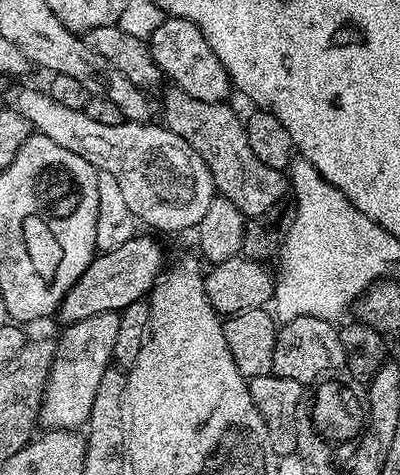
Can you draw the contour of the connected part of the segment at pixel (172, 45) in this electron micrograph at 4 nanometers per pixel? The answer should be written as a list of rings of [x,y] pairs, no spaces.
[[[166,16],[165,22],[147,38],[149,54],[155,59],[162,74],[169,77],[176,88],[181,89],[191,99],[203,99],[203,103],[220,105],[230,100],[231,82],[223,63],[219,63],[219,55],[211,51],[207,39],[203,39],[203,31],[186,17]]]

